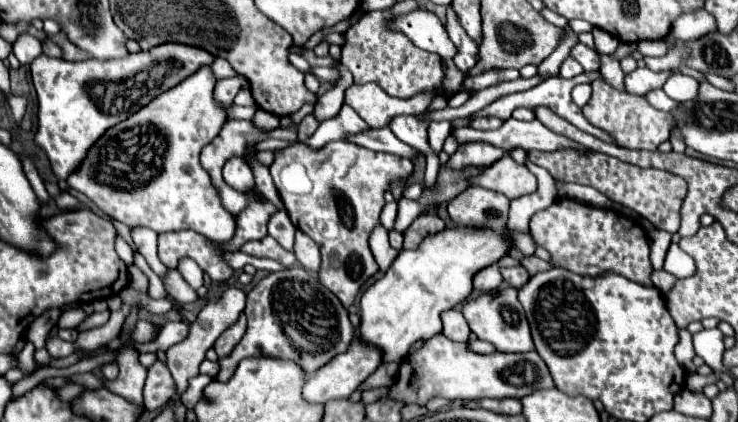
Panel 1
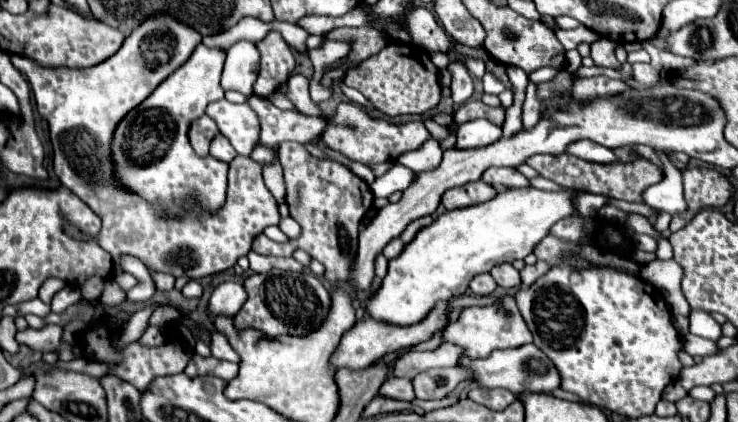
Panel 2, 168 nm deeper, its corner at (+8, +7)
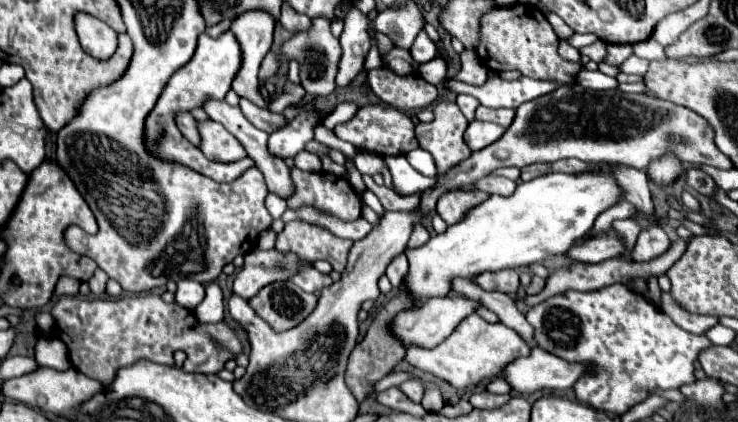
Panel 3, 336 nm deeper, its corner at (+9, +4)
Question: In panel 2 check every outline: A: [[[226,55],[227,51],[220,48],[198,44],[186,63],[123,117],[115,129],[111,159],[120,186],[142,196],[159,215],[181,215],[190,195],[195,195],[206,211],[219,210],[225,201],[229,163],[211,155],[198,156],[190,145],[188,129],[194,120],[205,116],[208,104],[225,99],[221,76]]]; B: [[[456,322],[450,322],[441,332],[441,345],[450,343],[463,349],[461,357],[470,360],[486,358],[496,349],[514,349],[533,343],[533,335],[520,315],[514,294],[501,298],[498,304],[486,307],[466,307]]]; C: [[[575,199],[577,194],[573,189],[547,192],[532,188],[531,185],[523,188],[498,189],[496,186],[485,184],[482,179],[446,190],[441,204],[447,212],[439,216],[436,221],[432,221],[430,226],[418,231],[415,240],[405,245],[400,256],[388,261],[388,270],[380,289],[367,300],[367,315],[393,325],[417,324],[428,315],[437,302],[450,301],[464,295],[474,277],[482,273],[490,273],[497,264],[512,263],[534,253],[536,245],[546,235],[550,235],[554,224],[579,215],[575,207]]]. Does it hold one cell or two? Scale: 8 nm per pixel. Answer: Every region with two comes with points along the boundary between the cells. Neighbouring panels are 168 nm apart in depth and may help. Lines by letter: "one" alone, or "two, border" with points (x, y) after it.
A: one
B: one
C: two, border (498, 189), (486, 201), (447, 211)

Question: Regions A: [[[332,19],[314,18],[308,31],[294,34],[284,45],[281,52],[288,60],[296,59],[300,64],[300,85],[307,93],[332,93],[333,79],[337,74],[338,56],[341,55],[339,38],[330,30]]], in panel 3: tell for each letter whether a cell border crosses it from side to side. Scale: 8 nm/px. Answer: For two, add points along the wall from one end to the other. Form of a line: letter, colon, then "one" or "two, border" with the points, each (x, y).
A: one

